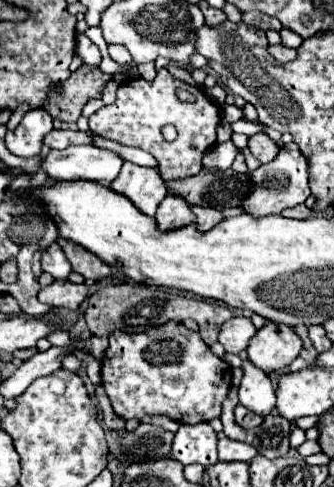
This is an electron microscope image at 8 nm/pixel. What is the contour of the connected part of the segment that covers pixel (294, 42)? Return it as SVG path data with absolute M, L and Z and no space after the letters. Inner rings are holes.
M282 29L282 31L280 31L280 35L282 35L282 45L284 45L284 47L298 49L298 47L302 45L302 37L300 37L300 35L296 35L296 33L292 33L290 29Z

